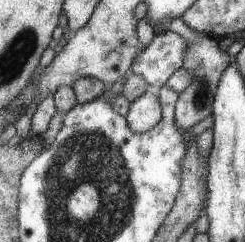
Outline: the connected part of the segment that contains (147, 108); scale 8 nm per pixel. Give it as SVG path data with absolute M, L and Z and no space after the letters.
M144 91L129 104L128 112L123 117L133 133L140 134L150 130L161 119L158 97Z

